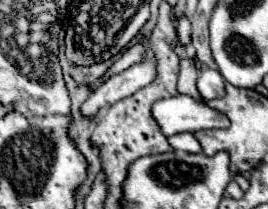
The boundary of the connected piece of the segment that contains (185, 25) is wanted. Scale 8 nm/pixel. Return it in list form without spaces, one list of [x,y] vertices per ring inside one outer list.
[[[187,16],[179,18],[179,22],[177,22],[177,36],[179,36],[181,44],[185,44],[185,46],[191,42],[191,22],[189,22]]]

